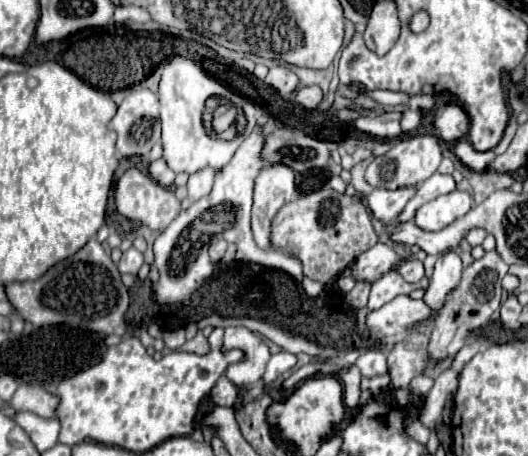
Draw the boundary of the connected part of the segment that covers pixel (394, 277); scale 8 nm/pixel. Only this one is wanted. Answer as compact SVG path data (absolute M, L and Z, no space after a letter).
M391 271L387 275L383 275L377 283L371 285L371 293L369 293L369 309L379 309L385 303L389 303L391 299L395 299L397 295L409 295L415 289L427 289L429 279L423 277L419 283L407 283L403 277L399 277L399 273Z

